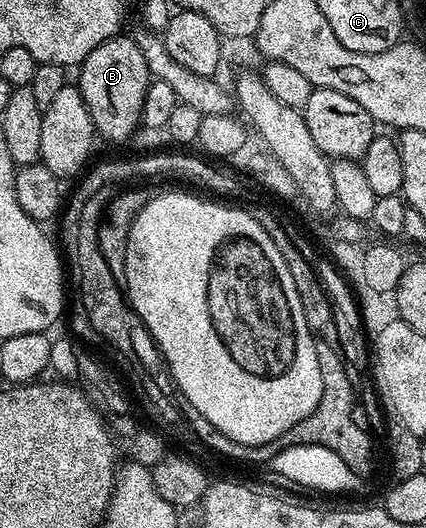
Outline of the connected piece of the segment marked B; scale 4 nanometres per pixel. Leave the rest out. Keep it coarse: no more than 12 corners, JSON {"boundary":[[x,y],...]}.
{"boundary":[[132,36],[104,41],[79,66],[93,128],[127,140],[151,84]]}

